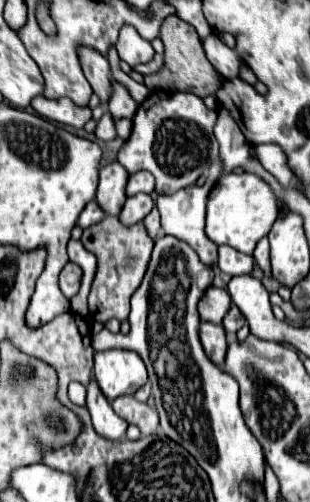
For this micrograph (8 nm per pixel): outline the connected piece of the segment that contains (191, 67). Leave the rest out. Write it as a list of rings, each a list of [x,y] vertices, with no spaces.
[[[168,16],[162,26],[160,26],[160,38],[166,46],[166,54],[164,54],[164,88],[166,90],[182,90],[182,92],[194,92],[200,98],[212,96],[218,92],[218,88],[222,86],[218,72],[214,70],[214,66],[208,62],[204,50],[202,50],[202,42],[196,34],[196,30],[176,18],[176,16]]]

